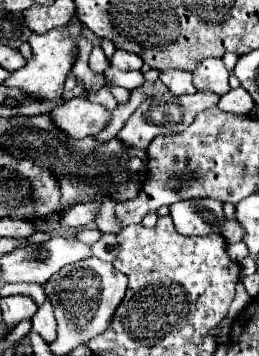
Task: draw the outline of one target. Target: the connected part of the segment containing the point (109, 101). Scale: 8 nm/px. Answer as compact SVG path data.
M105 86L97 91L97 93L91 93L90 96L88 95L88 99L107 107L109 111L115 109L118 105L109 88Z

